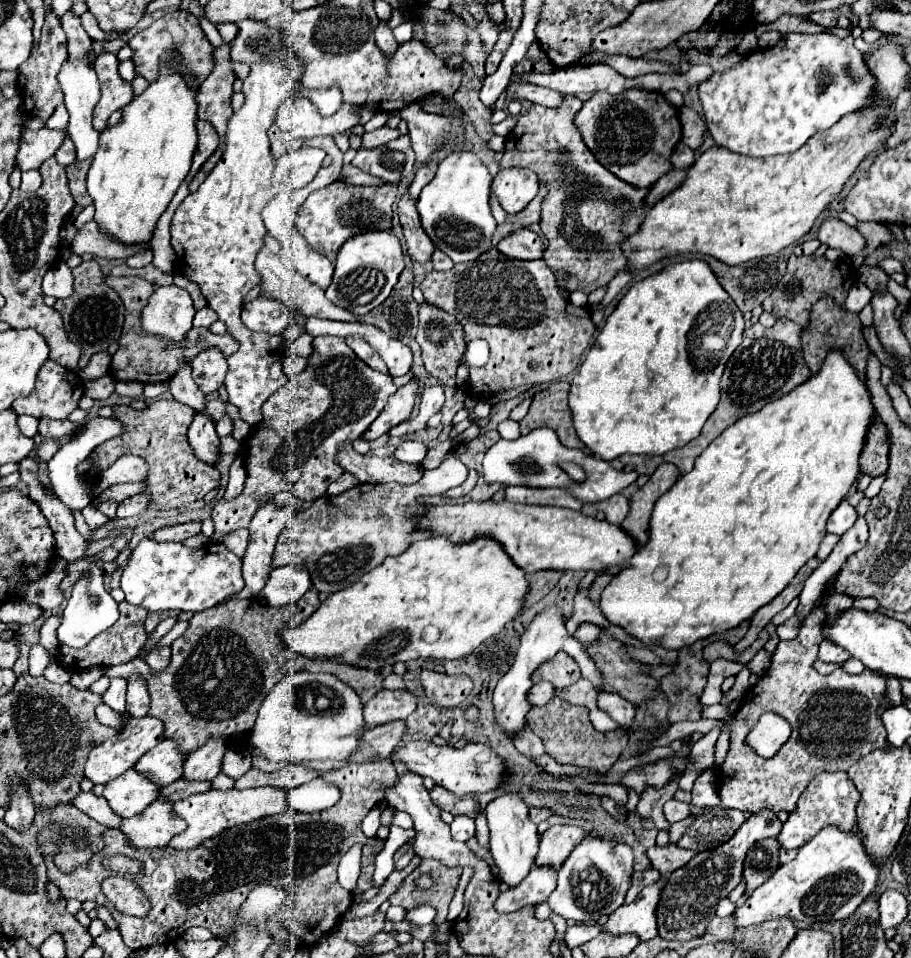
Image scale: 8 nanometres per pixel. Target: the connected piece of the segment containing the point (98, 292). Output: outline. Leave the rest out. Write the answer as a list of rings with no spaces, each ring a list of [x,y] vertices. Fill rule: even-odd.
[[[95,258],[89,262],[81,262],[73,270],[73,276],[75,276],[75,292],[69,298],[57,300],[55,310],[61,314],[61,318],[65,322],[65,332],[69,334],[69,340],[79,344],[79,348],[81,348],[79,368],[85,368],[93,354],[107,350],[111,342],[119,340],[125,308],[123,308],[123,302],[117,296],[117,292],[105,284],[105,274],[101,272]]]

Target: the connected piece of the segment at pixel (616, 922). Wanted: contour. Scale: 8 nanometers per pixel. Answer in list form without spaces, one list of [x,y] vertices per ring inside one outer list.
[[[661,876],[657,882],[645,886],[633,904],[623,904],[609,916],[609,920],[603,924],[603,930],[613,934],[635,932],[641,940],[651,940],[659,936],[657,906],[667,882],[669,876]]]

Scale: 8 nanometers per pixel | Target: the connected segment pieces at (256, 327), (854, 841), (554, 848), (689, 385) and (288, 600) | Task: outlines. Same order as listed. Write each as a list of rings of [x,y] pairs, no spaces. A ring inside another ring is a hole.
[[[257,298],[243,306],[241,320],[253,332],[267,332],[273,336],[281,336],[289,326],[291,312],[279,300]]]
[[[839,826],[823,828],[823,832],[799,848],[799,854],[791,862],[779,866],[777,872],[735,910],[737,926],[759,924],[777,916],[803,920],[807,924],[845,920],[859,908],[865,896],[873,892],[877,878],[879,864],[871,860],[863,844],[863,832],[857,826],[853,832],[845,832]]]
[[[551,826],[549,830],[545,830],[535,864],[551,864],[559,868],[565,858],[573,852],[573,848],[581,842],[581,832],[585,830],[579,826]]]
[[[683,260],[683,262],[675,262],[675,264],[665,266],[661,272],[655,272],[649,278],[637,282],[619,300],[617,308],[607,318],[601,334],[597,336],[597,340],[591,346],[585,362],[581,364],[579,372],[575,374],[575,378],[571,382],[569,408],[573,412],[573,424],[575,424],[577,434],[587,444],[587,448],[591,450],[591,454],[593,456],[599,456],[603,460],[613,460],[613,458],[617,458],[621,454],[627,454],[627,452],[629,454],[665,454],[669,450],[675,450],[675,448],[685,446],[687,442],[691,442],[693,438],[697,438],[701,434],[701,428],[703,428],[705,420],[715,410],[715,406],[719,402],[719,380],[721,380],[721,372],[725,368],[725,362],[733,354],[733,350],[741,344],[741,338],[743,338],[743,314],[737,308],[737,304],[733,302],[733,298],[727,294],[727,290],[721,286],[717,274],[711,270],[711,266],[705,260]]]
[[[291,564],[291,566],[281,566],[277,570],[273,568],[259,596],[269,606],[289,606],[297,602],[309,588],[311,588],[311,578],[307,568],[303,568],[301,564]]]

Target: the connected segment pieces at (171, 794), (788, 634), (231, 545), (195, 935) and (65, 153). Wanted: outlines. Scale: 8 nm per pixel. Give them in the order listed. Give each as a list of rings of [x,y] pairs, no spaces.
[[[179,780],[179,782],[173,782],[169,784],[169,788],[163,788],[161,790],[161,796],[167,796],[169,800],[181,800],[185,798],[187,794],[195,794],[195,792],[205,792],[205,790],[211,790],[211,780]]]
[[[793,616],[793,618],[789,618],[787,622],[783,622],[781,626],[777,626],[777,634],[779,634],[781,640],[789,640],[789,638],[797,636],[799,626],[801,626],[801,622],[797,620],[797,616]]]
[[[241,528],[241,530],[233,530],[233,532],[225,534],[221,542],[223,542],[231,552],[235,552],[237,556],[243,556],[243,554],[245,554],[245,548],[247,548],[247,538],[249,538],[249,532],[247,532],[245,528]]]
[[[192,927],[183,934],[183,939],[186,941],[205,941],[210,938],[212,938],[211,932],[204,927]]]
[[[65,138],[65,144],[61,144],[61,148],[57,150],[55,158],[57,158],[57,162],[59,162],[61,166],[73,164],[73,162],[75,162],[75,148],[73,148],[73,142],[69,142],[69,140]]]

